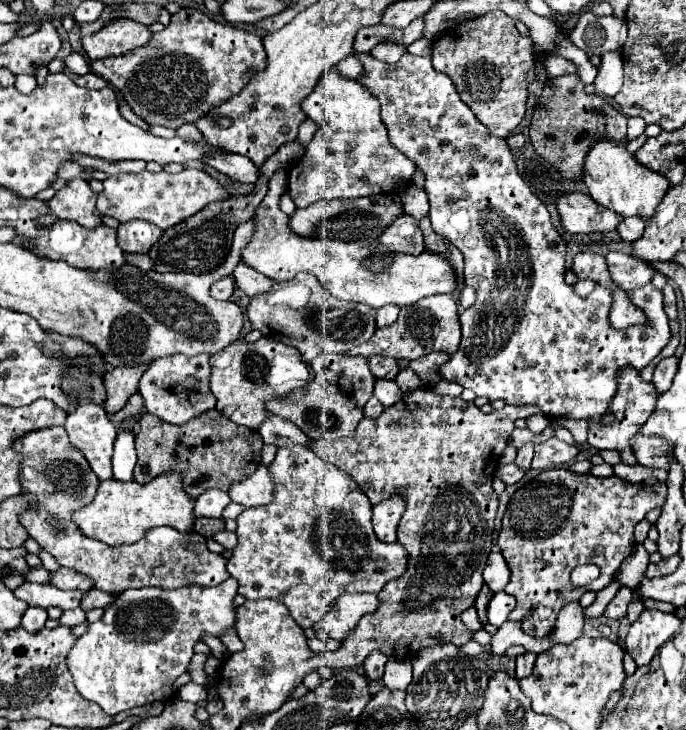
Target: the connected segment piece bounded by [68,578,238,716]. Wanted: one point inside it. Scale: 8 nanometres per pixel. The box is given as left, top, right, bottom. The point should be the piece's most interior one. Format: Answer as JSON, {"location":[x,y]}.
{"location":[130,657]}

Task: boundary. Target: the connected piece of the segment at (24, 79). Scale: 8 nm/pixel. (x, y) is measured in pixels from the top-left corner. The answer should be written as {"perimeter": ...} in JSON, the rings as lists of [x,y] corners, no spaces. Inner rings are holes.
{"perimeter":[[[18,74],[14,86],[16,86],[20,92],[28,94],[28,92],[32,92],[32,90],[36,88],[36,78],[34,78],[32,74]]]}

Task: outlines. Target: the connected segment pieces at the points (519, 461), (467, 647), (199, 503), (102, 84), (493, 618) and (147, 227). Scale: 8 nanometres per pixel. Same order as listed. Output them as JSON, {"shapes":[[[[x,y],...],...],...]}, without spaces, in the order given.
{"shapes":[[[[526,444],[524,448],[520,448],[520,450],[518,450],[518,456],[516,456],[516,466],[522,468],[522,470],[530,470],[532,452],[534,452],[534,446],[532,446],[532,444]]],[[[471,640],[470,642],[466,643],[464,646],[461,646],[460,649],[468,656],[478,656],[484,652],[486,653],[492,652],[490,644],[483,647],[474,640]]],[[[210,490],[196,498],[196,516],[206,518],[222,518],[222,510],[230,504],[228,492],[222,490]]],[[[88,72],[84,76],[78,76],[76,78],[76,84],[82,86],[82,88],[94,88],[94,90],[100,90],[100,88],[106,88],[108,86],[108,82],[104,78],[100,78],[100,76],[92,74],[92,72]]],[[[496,592],[488,604],[488,622],[492,626],[502,626],[508,620],[508,614],[514,610],[516,600],[514,596],[506,594],[506,592]]],[[[124,222],[118,226],[118,246],[124,252],[138,252],[146,254],[152,244],[158,242],[162,230],[150,222]]]]}

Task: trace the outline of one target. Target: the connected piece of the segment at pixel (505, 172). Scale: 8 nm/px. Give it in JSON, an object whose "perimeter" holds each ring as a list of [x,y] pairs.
{"perimeter":[[[370,54],[366,56],[358,56],[358,60],[364,64],[364,74],[362,78],[358,78],[358,82],[362,82],[364,88],[368,88],[382,104],[382,120],[388,128],[388,136],[390,136],[390,142],[404,154],[408,156],[418,168],[424,170],[426,174],[426,192],[430,196],[430,214],[428,218],[432,220],[432,228],[436,234],[440,234],[444,240],[448,240],[450,244],[454,244],[462,256],[464,256],[464,278],[466,278],[466,284],[474,286],[476,292],[478,292],[478,298],[476,298],[476,304],[470,306],[466,312],[460,314],[460,324],[462,324],[462,344],[458,348],[456,354],[450,356],[448,364],[444,364],[440,368],[440,374],[450,380],[450,382],[456,382],[460,384],[462,388],[468,388],[472,390],[476,396],[488,396],[490,400],[504,400],[506,404],[510,406],[536,406],[542,414],[546,414],[548,418],[574,418],[574,420],[600,420],[614,394],[616,394],[616,386],[618,386],[618,376],[622,372],[622,368],[634,368],[634,370],[642,370],[646,368],[660,352],[662,348],[670,342],[670,326],[668,326],[668,318],[662,310],[662,292],[658,288],[654,288],[652,284],[646,284],[642,288],[636,288],[636,290],[630,290],[626,292],[630,302],[640,308],[644,314],[646,314],[646,324],[640,324],[640,326],[628,326],[624,330],[616,330],[610,326],[608,322],[608,316],[610,316],[610,306],[612,306],[612,292],[610,288],[600,288],[596,286],[596,294],[592,296],[578,296],[572,286],[566,284],[564,276],[566,276],[566,262],[564,262],[564,240],[562,236],[558,234],[558,230],[552,226],[550,222],[550,212],[548,208],[542,204],[542,200],[528,188],[528,184],[524,184],[524,180],[520,178],[518,170],[516,170],[516,164],[514,164],[514,156],[510,152],[510,148],[506,148],[506,140],[504,138],[496,138],[496,136],[490,136],[490,132],[486,132],[486,126],[478,122],[478,118],[474,116],[474,112],[470,112],[470,108],[460,100],[458,92],[456,92],[456,86],[454,82],[446,76],[446,74],[440,74],[432,68],[432,62],[430,58],[422,58],[422,56],[412,56],[412,54],[404,54],[402,60],[398,60],[398,64],[382,64],[378,60],[374,60]]]}

